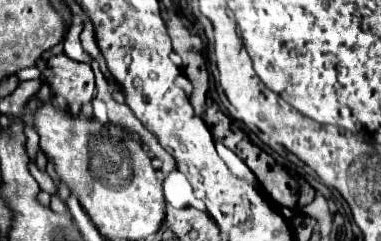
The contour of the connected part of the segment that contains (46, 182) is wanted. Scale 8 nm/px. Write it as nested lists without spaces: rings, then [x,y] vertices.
[[[31,161],[29,162],[28,168],[32,176],[38,182],[42,191],[49,193],[51,196],[57,194],[58,189],[56,185],[45,171],[39,170],[37,166]]]

